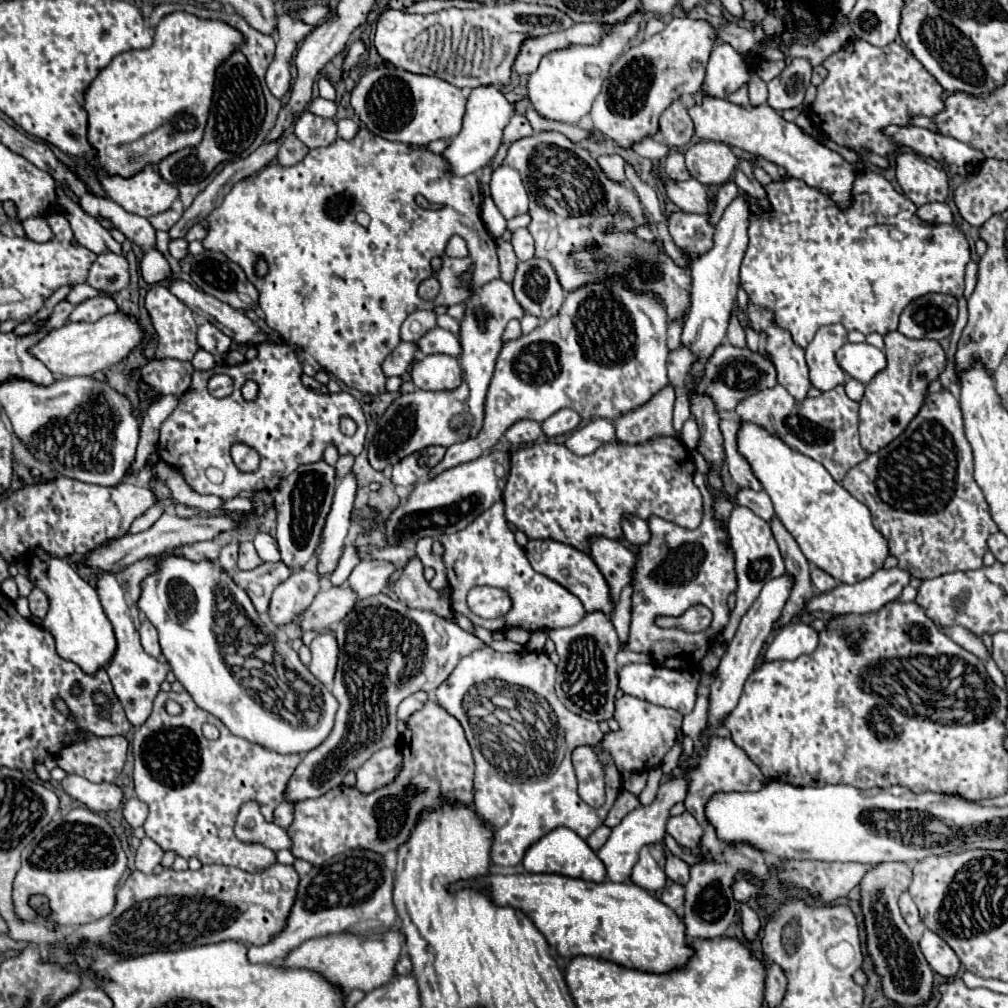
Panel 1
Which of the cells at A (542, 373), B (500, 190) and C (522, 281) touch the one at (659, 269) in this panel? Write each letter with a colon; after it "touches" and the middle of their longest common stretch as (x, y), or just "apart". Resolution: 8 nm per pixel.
A: touches (628, 286)
B: touches (522, 182)
C: touches (555, 271)

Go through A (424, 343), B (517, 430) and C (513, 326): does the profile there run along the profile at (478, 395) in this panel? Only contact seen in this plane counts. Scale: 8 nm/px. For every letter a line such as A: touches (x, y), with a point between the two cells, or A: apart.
A: touches (461, 346)
B: apart
C: touches (505, 328)

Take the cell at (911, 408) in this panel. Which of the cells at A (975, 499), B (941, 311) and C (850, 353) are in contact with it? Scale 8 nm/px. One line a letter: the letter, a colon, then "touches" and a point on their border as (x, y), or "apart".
A: touches (910, 421)
B: touches (915, 338)
C: touches (881, 370)

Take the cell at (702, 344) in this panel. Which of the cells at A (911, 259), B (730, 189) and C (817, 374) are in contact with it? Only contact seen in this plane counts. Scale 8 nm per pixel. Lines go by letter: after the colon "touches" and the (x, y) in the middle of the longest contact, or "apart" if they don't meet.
A: touches (748, 241)
B: touches (726, 207)
C: apart

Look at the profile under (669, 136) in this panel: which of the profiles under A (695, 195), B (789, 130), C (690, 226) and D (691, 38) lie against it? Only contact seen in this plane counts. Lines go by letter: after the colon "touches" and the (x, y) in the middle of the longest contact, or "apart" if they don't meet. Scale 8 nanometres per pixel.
A: apart
B: touches (692, 120)
C: apart
D: touches (663, 112)

